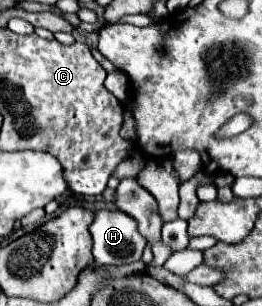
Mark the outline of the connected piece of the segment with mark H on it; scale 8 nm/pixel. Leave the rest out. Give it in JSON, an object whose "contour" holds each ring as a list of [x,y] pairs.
{"contour":[[[99,210],[95,214],[95,220],[91,224],[91,236],[93,236],[93,258],[99,266],[121,266],[139,262],[143,248],[147,244],[145,236],[137,230],[137,222],[127,216],[121,210]]]}

